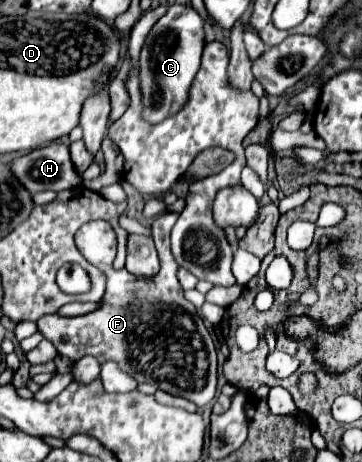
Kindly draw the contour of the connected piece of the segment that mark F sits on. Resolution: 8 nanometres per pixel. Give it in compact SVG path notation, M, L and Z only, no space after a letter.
M161 214L153 220L151 232L159 252L161 270L153 278L137 278L123 270L107 270L107 292L103 308L83 316L43 316L37 330L49 340L59 354L77 362L91 354L101 364L115 360L139 382L153 382L159 390L187 398L197 406L213 400L217 390L217 352L195 306L185 300L177 280L177 262L169 248L169 232L177 214Z

